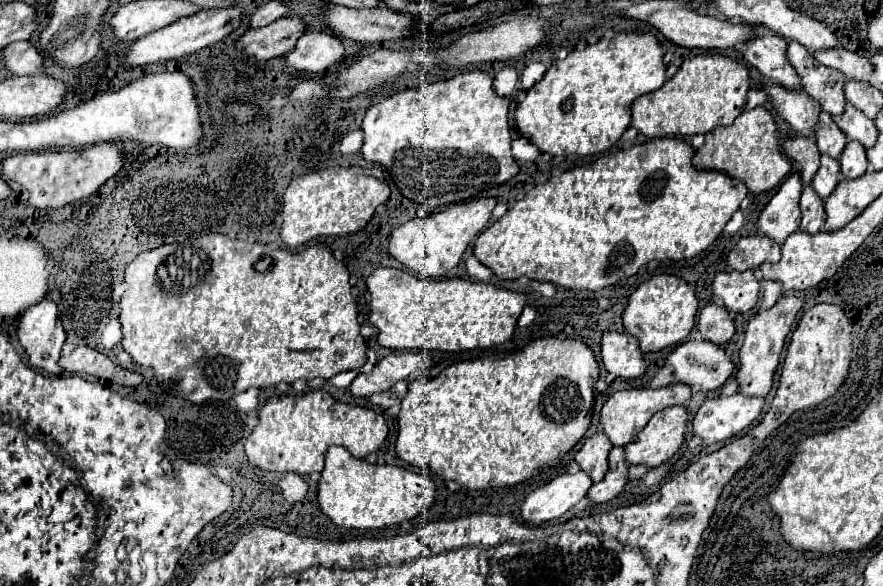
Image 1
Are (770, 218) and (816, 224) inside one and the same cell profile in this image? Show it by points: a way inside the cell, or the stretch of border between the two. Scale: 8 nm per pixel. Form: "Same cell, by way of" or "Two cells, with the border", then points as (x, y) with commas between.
Two cells, with the border (799, 229), (801, 224), (801, 209), (799, 209), (799, 199), (801, 198), (804, 186)

